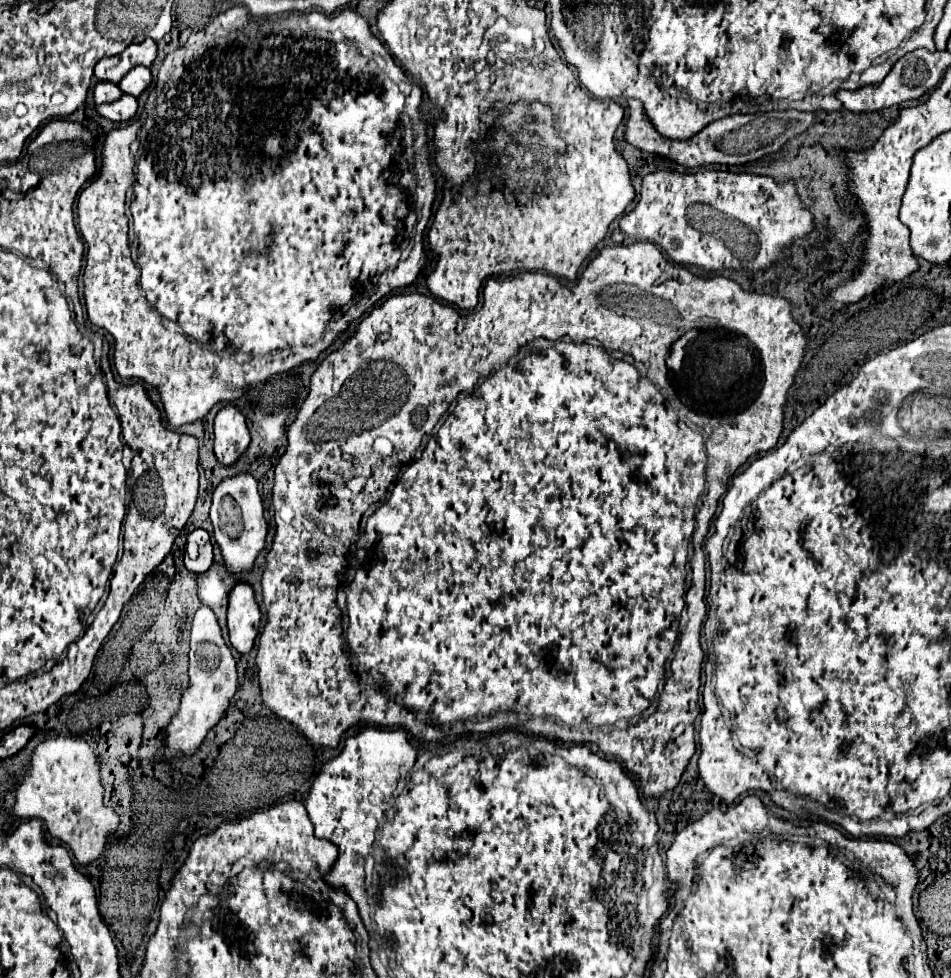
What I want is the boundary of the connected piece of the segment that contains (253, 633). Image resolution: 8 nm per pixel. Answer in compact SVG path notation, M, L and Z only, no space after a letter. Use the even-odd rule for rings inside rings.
M238 584L230 592L228 604L228 628L230 644L244 656L252 650L256 636L260 634L262 612L254 600L254 590L250 584Z

